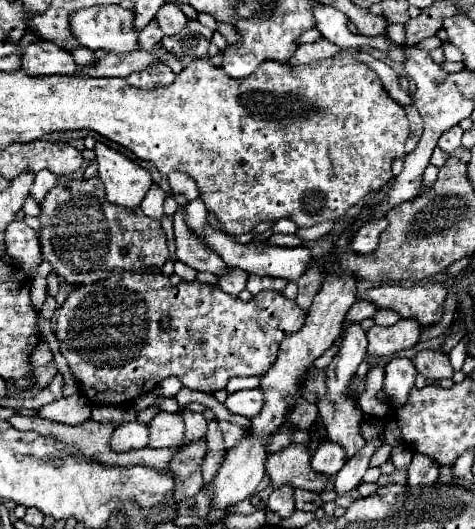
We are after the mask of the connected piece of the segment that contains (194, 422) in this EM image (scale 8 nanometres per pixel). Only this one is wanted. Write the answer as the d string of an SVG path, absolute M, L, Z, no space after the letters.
M185 410L181 414L185 420L185 442L183 442L183 446L187 446L187 442L201 440L207 434L207 420L203 418L203 414L185 412Z

